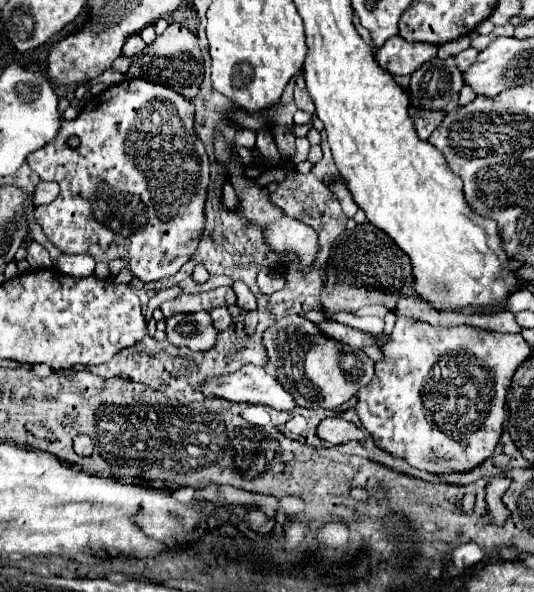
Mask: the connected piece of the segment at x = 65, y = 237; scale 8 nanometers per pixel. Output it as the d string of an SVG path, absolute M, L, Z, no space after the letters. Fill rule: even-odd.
M126 78L120 84L108 86L98 98L92 98L74 120L62 120L56 138L46 142L42 148L38 148L36 152L32 152L26 158L30 170L36 172L40 176L40 180L52 180L52 182L58 182L58 186L60 186L60 194L52 204L34 208L34 218L42 226L46 238L56 248L60 248L62 254L86 254L86 256L94 258L94 262L106 262L106 264L110 264L112 260L124 260L126 270L130 270L142 282L156 282L160 278L174 276L180 270L180 266L196 252L196 242L200 240L200 230L204 230L204 198L206 198L210 164L208 164L208 154L206 154L202 142L198 140L198 136L194 134L192 124L194 124L194 108L190 104L190 100L176 94L172 88L152 84L146 80L130 80L130 78ZM72 134L80 138L78 148L66 146L66 140Z

